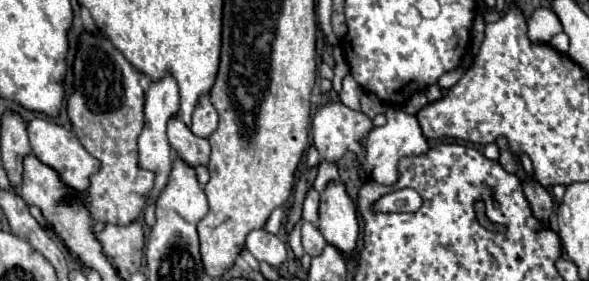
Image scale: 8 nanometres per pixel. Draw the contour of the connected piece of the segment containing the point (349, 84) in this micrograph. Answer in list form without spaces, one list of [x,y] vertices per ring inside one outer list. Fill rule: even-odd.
[[[346,74],[342,80],[342,92],[340,92],[342,104],[352,110],[360,110],[360,96],[362,94],[364,94],[364,90],[356,84],[356,80],[350,74]]]

